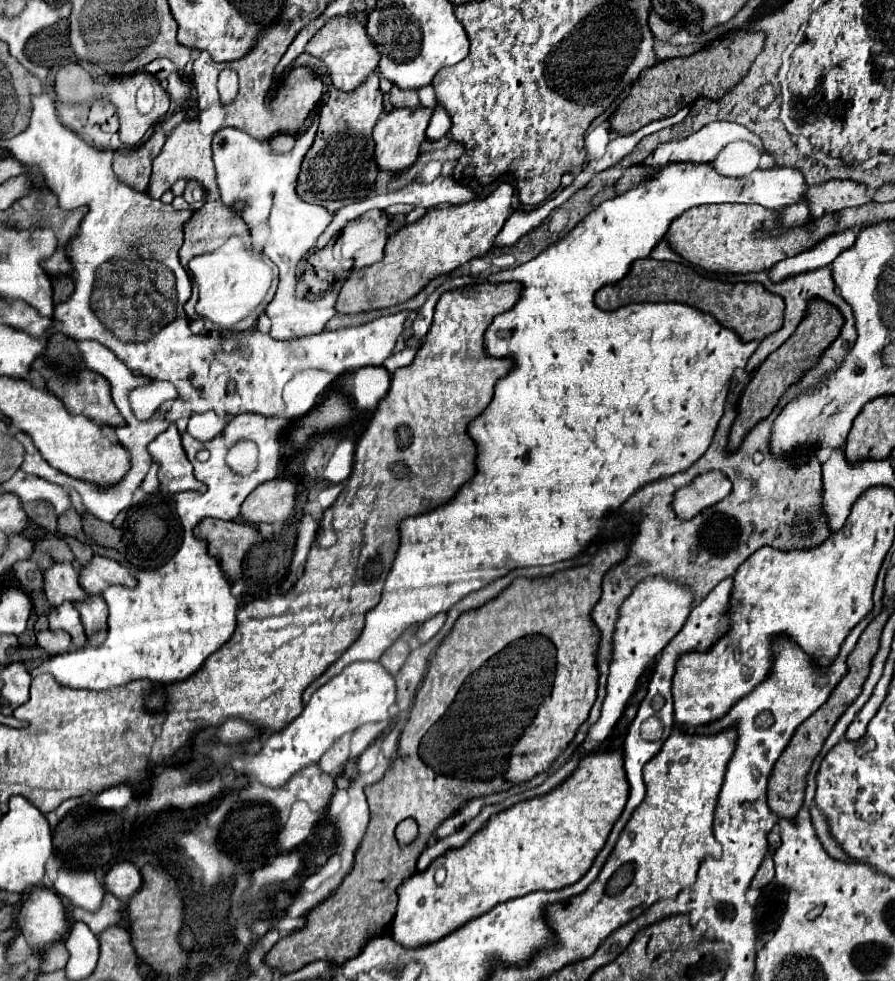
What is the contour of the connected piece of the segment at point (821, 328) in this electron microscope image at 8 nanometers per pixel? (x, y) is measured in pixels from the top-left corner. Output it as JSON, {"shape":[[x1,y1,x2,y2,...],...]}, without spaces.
{"shape":[[812,299,808,303,808,311,806,311,804,319,798,323,796,331,788,337,788,341,784,345,780,345,774,353,770,353,770,357,756,369,750,383,746,385,746,389,740,397,738,415,736,415,732,427,730,427,730,433,728,433,728,449,730,451,738,449,742,445,746,433,752,431,762,419,766,419,772,413,772,409,776,407,776,403,780,401,784,391,788,391,794,383,798,383,802,379,802,375,806,371,810,371,820,361,822,353,838,337,842,325,844,325,844,319,842,319,840,311,834,305,830,305,828,301]]}

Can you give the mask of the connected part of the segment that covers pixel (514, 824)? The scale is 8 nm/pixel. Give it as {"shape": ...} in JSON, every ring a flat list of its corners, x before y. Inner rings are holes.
{"shape":[[616,739,612,749,584,757,578,769,556,789,546,795,516,803,500,815,494,815,488,825,480,829,464,847,448,851,446,855,438,857,424,873,416,873,404,885,400,885,398,907,390,927,392,939,404,949,418,949,440,941,468,921,488,913,498,903,532,891,564,889,578,881,590,869,596,853,604,847,604,841,616,823,616,817,620,817,624,801,628,799,628,781,624,781,620,747,622,739],[438,867,446,869,446,879,440,885,434,881]]}

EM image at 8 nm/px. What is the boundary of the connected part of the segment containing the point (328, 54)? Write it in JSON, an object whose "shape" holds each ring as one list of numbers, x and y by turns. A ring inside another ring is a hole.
{"shape":[[340,15,328,19,326,25,306,43,304,53,320,59,326,65,332,85,340,91,356,89,378,67,378,59,380,59,370,37,366,37,364,23,360,23,352,15]]}

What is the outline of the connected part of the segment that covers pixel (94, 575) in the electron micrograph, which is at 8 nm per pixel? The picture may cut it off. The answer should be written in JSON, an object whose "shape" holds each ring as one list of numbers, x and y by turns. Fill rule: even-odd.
{"shape":[[94,555,94,559,88,563,88,567,82,569,80,583,88,595,100,595,112,585,136,587,136,579,128,573,128,569,124,565,120,565,114,559,100,557,100,555]]}

